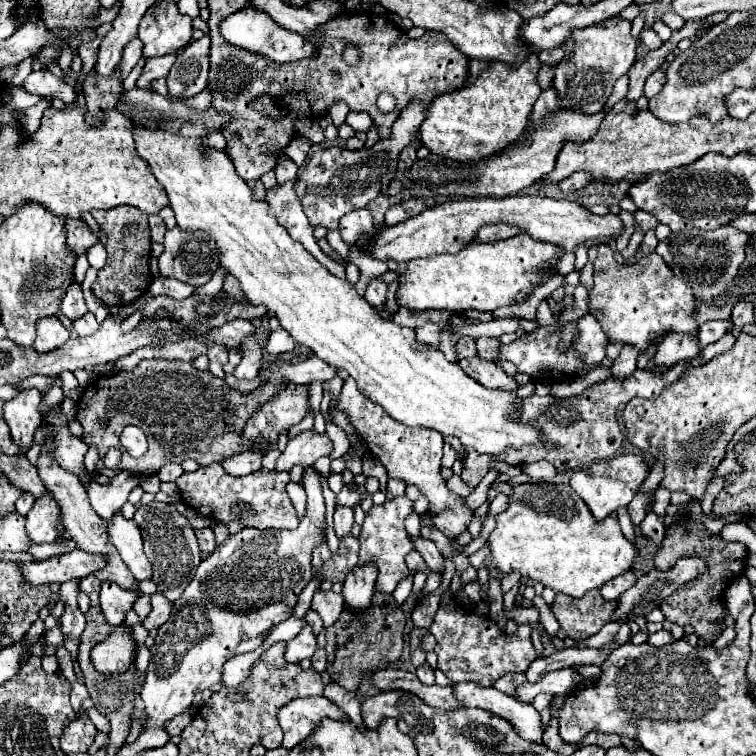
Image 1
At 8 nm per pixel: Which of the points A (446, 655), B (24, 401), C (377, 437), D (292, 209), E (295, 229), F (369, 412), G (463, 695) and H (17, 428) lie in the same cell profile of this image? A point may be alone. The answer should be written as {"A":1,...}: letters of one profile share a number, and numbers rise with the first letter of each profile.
{"A":1,"B":2,"C":3,"D":4,"E":4,"F":3,"G":5,"H":2}

